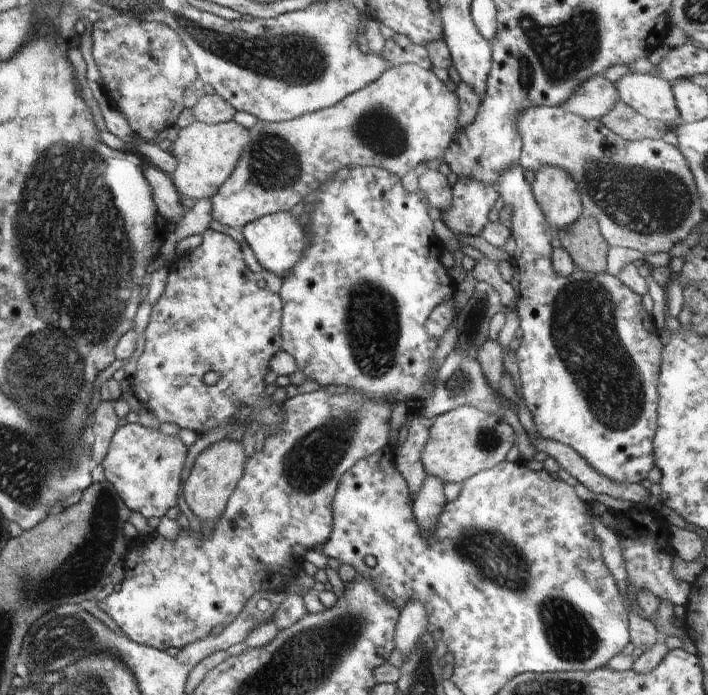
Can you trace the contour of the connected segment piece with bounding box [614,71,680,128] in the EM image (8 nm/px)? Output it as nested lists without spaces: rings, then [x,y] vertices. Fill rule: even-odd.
[[[630,71],[627,75],[615,83],[619,99],[631,106],[636,112],[649,119],[662,121],[671,128],[680,121],[679,112],[675,103],[675,98],[668,81],[661,79],[656,75],[645,75]]]

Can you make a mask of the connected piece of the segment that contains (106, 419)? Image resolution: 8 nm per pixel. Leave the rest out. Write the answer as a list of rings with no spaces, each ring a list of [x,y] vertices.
[[[101,401],[93,412],[91,455],[97,464],[106,456],[111,438],[119,429],[120,418],[114,410],[114,401]]]

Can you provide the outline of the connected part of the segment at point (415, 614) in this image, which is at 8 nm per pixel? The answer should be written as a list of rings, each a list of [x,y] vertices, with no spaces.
[[[407,600],[401,608],[393,638],[395,649],[402,652],[404,661],[412,648],[415,647],[416,641],[425,633],[428,624],[427,610],[421,600]]]

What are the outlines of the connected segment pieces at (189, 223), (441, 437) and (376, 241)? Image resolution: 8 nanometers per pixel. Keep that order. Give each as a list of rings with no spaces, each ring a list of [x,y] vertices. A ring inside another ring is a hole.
[[[200,199],[192,209],[186,209],[185,215],[176,221],[174,232],[168,233],[166,242],[160,248],[160,253],[166,259],[172,259],[171,255],[176,253],[176,243],[189,236],[198,236],[206,230],[211,229],[210,223],[213,220],[212,201]]]
[[[464,405],[433,419],[421,461],[427,476],[438,477],[444,483],[461,483],[477,472],[506,461],[506,454],[516,442],[516,430],[498,415]]]
[[[350,167],[343,168],[336,172],[336,176],[331,181],[324,183],[321,185],[315,193],[310,197],[312,201],[316,202],[316,206],[314,211],[311,212],[312,218],[310,221],[310,228],[308,228],[308,238],[307,238],[307,246],[305,247],[305,255],[302,259],[299,260],[296,267],[293,267],[293,271],[290,275],[288,275],[282,281],[282,288],[280,290],[280,298],[283,302],[283,311],[281,318],[281,349],[285,350],[292,358],[294,358],[295,363],[297,364],[297,370],[300,370],[306,378],[310,378],[310,380],[316,380],[319,382],[321,386],[328,386],[329,384],[335,384],[336,386],[346,386],[350,391],[354,391],[359,395],[367,395],[370,399],[372,399],[375,403],[390,403],[390,408],[392,404],[397,402],[410,402],[414,404],[422,403],[425,399],[429,397],[429,393],[433,389],[433,382],[431,381],[430,375],[430,364],[432,364],[432,356],[436,354],[436,349],[438,348],[438,342],[440,339],[434,338],[430,336],[429,332],[426,328],[426,323],[432,309],[443,303],[444,301],[453,300],[453,296],[455,294],[455,285],[454,281],[448,276],[447,270],[445,266],[440,262],[439,252],[443,248],[443,244],[440,239],[436,237],[436,234],[433,231],[433,221],[430,218],[430,214],[428,213],[429,205],[425,201],[423,195],[419,192],[411,193],[404,189],[402,185],[401,178],[394,174],[393,172],[387,171],[384,168],[378,167]]]

